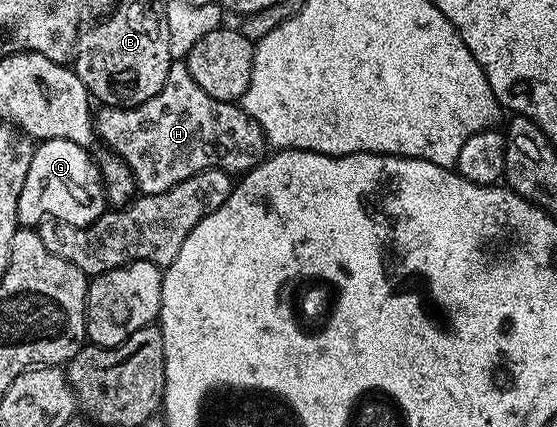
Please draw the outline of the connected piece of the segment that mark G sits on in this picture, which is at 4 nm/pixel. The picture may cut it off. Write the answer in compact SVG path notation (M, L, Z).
M46 140L45 142L40 142L36 146L36 151L34 152L34 160L30 160L30 168L26 172L26 184L22 184L22 196L18 196L18 223L24 228L36 228L39 227L40 221L44 218L57 218L62 220L66 224L74 224L75 226L88 226L90 223L99 218L101 214L104 213L106 209L106 199L104 196L104 181L100 175L100 168L95 157L91 158L89 151L83 146L74 144L70 140Z

